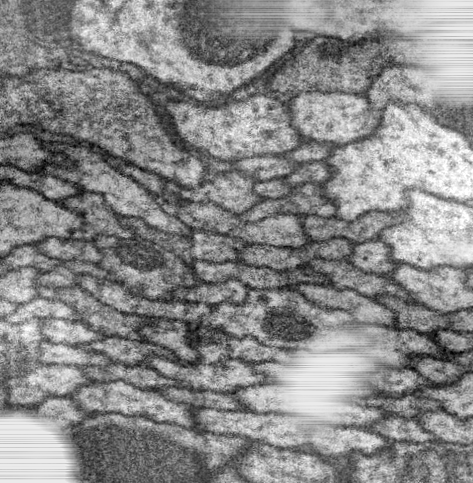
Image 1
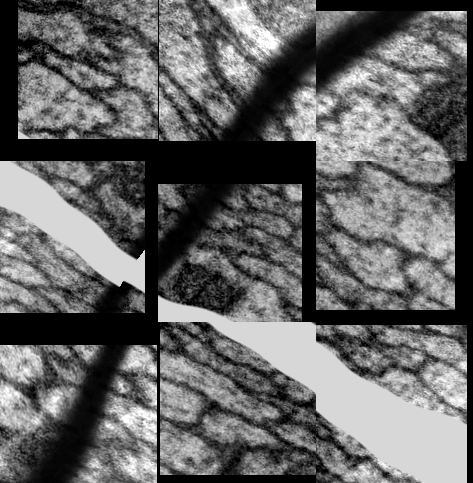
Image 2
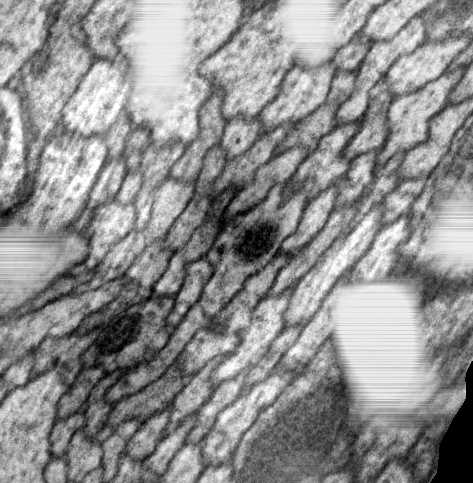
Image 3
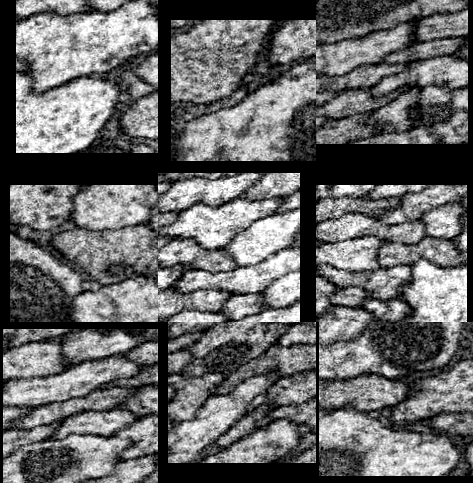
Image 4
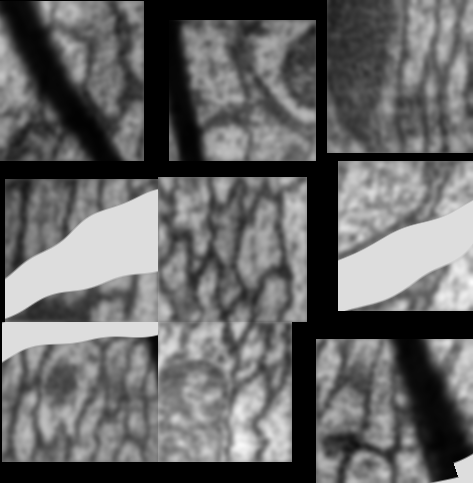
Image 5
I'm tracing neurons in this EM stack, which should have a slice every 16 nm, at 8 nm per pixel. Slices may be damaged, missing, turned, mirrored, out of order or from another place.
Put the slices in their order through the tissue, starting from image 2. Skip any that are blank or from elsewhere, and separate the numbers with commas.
2, 4, 1, 3, 5

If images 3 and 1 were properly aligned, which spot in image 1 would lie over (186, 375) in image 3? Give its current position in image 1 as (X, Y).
(137, 334)

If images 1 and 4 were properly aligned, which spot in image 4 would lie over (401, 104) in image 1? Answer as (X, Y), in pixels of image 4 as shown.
(333, 341)

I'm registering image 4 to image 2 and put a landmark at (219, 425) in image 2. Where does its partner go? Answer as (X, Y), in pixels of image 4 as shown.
(83, 347)

